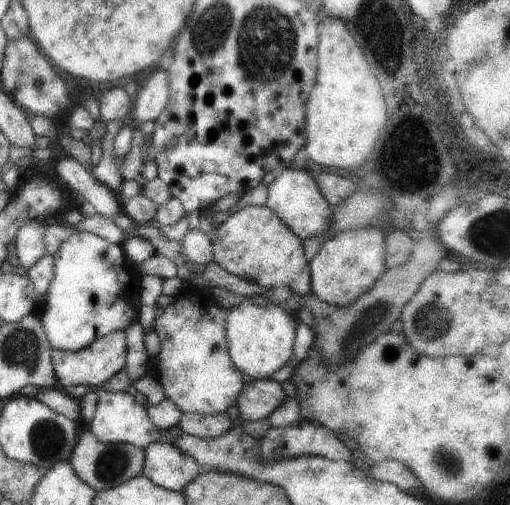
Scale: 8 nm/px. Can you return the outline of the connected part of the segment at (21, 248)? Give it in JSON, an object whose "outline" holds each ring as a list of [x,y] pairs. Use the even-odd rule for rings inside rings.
{"outline":[[[32,219],[31,222],[25,221],[16,234],[16,258],[20,262],[20,267],[26,270],[32,268],[42,256],[46,254],[46,243],[43,233],[45,221]]]}

